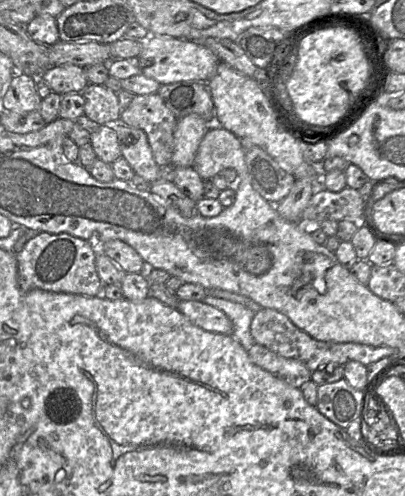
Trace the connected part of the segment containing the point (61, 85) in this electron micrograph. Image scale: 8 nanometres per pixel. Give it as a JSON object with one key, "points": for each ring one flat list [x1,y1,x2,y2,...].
{"points":[[72,64,50,66,40,77,52,92,60,95,82,93,89,84,84,68]]}

